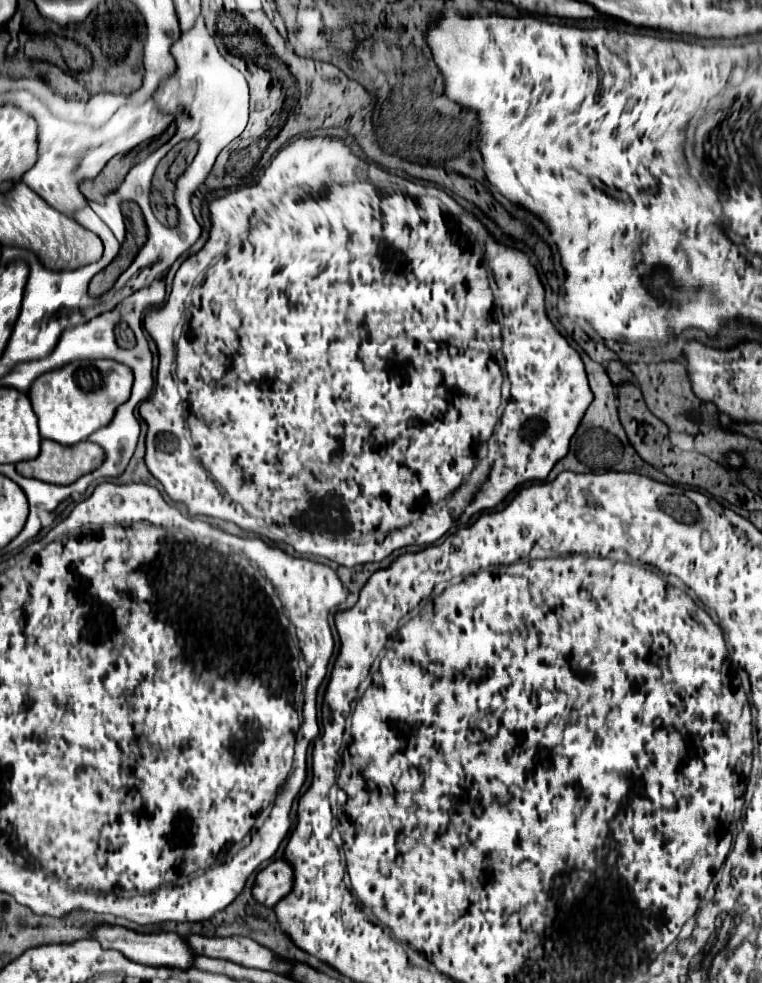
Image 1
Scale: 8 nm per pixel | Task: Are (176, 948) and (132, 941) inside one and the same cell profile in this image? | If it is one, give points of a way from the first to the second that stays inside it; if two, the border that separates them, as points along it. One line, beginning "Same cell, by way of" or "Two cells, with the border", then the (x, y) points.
Same cell, by way of (155, 940)

